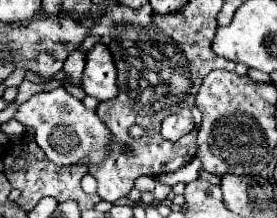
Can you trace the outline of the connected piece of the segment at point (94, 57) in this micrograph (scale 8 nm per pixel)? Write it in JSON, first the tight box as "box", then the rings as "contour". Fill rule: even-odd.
{"box":[83,44,119,102],"contour":[[[97,44],[87,54],[87,66],[83,70],[83,90],[87,92],[87,96],[97,98],[99,102],[115,98],[119,90],[115,60],[103,44]]]}

